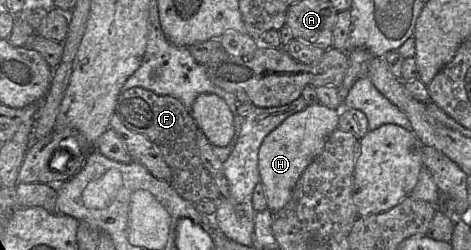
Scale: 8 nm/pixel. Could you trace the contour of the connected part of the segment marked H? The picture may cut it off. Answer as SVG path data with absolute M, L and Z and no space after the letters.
M321 103L287 117L263 140L258 154L258 169L264 186L267 209L272 214L281 210L291 199L294 187L304 170L323 152L331 133L338 128L340 110Z

